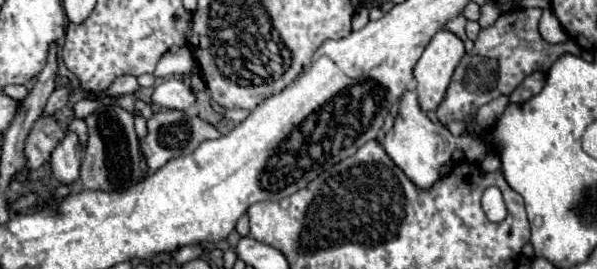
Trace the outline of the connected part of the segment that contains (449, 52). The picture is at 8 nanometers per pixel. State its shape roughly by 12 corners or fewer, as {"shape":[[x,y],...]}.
{"shape":[[441,28],[413,68],[421,110],[439,106],[463,58]]}

